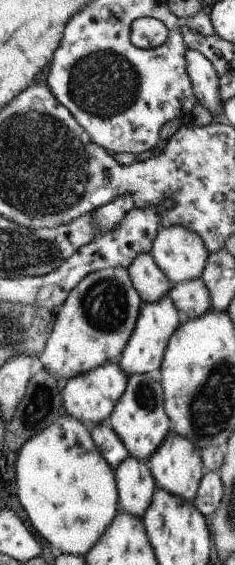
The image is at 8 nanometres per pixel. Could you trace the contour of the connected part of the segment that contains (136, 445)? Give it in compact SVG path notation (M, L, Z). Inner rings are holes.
M157 370L146 374L128 375L127 381L125 396L118 401L107 423L131 457L147 461L165 444L166 437L172 431L172 421L165 409L161 373Z

